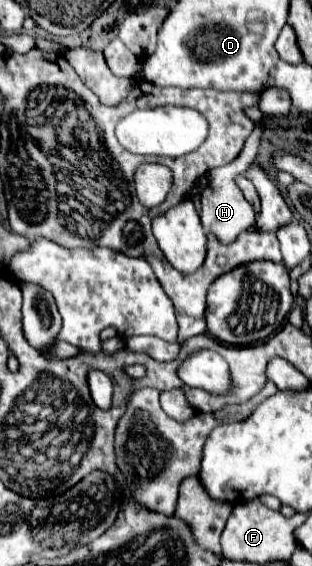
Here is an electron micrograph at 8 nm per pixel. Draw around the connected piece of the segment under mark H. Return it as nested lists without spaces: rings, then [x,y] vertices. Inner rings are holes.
[[[260,121],[256,125],[256,129],[250,133],[250,137],[246,139],[244,143],[244,149],[240,151],[240,155],[230,163],[230,165],[224,165],[224,167],[218,167],[218,169],[212,169],[208,175],[210,175],[210,181],[208,181],[208,187],[202,191],[202,209],[200,209],[200,219],[202,219],[202,225],[208,233],[216,235],[222,243],[232,243],[242,231],[250,229],[254,225],[254,209],[252,205],[244,199],[242,191],[236,187],[236,181],[234,177],[244,173],[244,169],[248,169],[252,165],[252,161],[256,159],[256,153],[258,153],[258,145],[260,145],[260,139],[262,139],[262,133],[264,133],[264,121]]]

